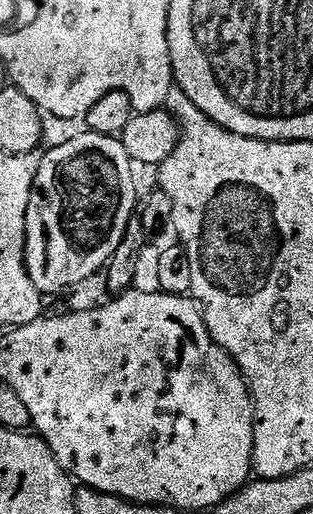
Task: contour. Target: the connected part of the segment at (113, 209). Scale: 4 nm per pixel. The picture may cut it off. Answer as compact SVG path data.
M82 133L40 157L29 196L25 244L27 271L35 287L44 296L71 290L89 281L98 270L100 273L110 262L113 252L117 252L121 236L125 236L125 228L137 210L135 174L131 171L133 163L122 141L111 134Z

